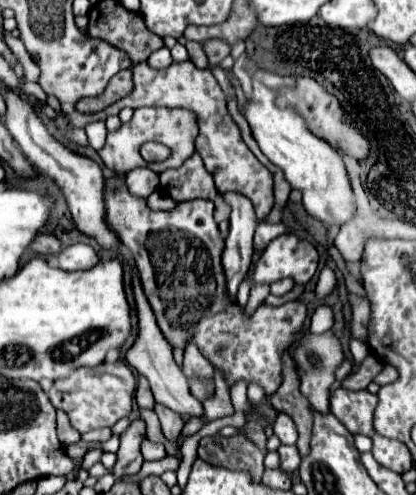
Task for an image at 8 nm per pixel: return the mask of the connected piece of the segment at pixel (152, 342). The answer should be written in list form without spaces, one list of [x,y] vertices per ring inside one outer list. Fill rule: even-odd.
[[[133,275],[133,299],[135,299],[135,307],[137,307],[137,339],[131,345],[131,349],[125,353],[127,363],[149,379],[151,391],[153,391],[153,397],[155,397],[157,403],[169,407],[171,411],[175,411],[179,415],[203,417],[203,403],[197,401],[197,397],[193,397],[189,393],[187,377],[183,375],[181,367],[175,363],[173,349],[165,341],[161,329],[155,323],[155,315],[151,311],[151,305],[147,303],[147,297],[143,295],[143,287],[141,287],[141,281],[139,281],[137,275]]]

